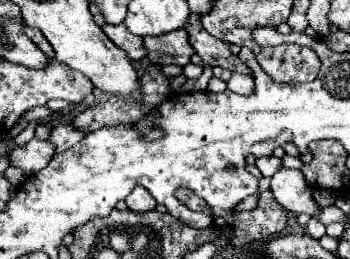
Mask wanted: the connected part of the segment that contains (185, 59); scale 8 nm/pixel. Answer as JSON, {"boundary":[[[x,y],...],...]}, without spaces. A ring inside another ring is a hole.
{"boundary":[[[185,29],[171,31],[171,33],[159,35],[159,37],[147,37],[147,39],[143,39],[143,47],[147,51],[147,59],[155,65],[175,63],[175,65],[183,67],[189,63],[191,55],[195,53]]]}

